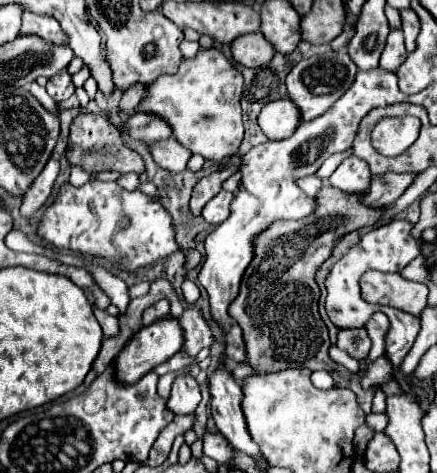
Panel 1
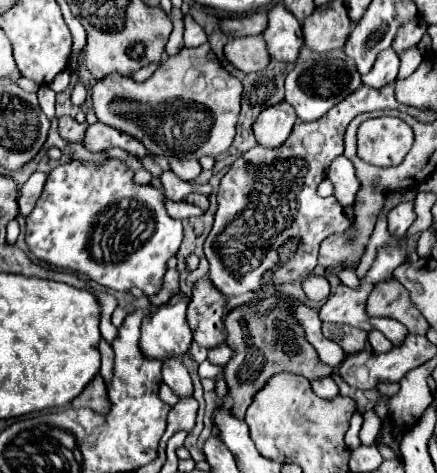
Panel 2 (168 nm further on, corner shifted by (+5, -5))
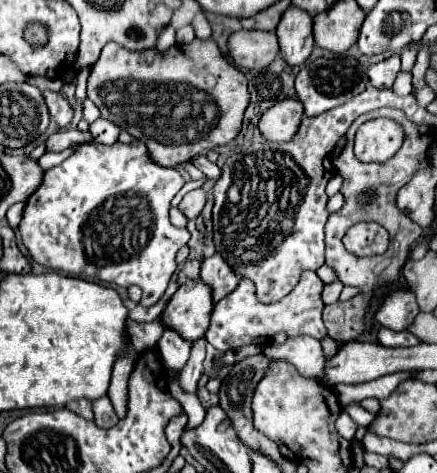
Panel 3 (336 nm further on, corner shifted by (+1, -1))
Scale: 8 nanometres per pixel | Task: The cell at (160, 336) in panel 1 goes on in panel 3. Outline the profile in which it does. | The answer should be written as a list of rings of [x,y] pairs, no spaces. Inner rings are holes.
[[[188,280],[170,298],[164,310],[164,324],[176,328],[186,340],[196,340],[206,334],[210,326],[210,314],[214,310],[212,290],[206,282]]]

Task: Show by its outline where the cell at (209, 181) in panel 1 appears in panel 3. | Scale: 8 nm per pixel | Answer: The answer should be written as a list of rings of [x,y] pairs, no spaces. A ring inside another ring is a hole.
[[[198,188],[198,190],[188,192],[188,194],[184,196],[184,200],[180,202],[178,208],[182,210],[182,214],[184,214],[188,220],[192,220],[192,218],[196,218],[196,216],[202,212],[204,204],[206,204],[206,194],[204,194],[202,188]]]

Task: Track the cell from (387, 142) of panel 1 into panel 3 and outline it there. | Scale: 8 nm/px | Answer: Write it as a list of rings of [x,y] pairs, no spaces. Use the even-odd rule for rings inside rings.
[[[376,118],[366,122],[354,140],[356,158],[362,162],[386,162],[404,142],[402,128],[388,118]]]

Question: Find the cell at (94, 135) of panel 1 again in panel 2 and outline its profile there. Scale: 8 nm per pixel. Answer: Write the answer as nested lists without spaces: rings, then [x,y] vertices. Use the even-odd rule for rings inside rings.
[[[60,118],[58,120],[58,132],[60,132],[60,136],[64,138],[64,140],[68,140],[68,142],[78,142],[78,144],[82,144],[84,142],[84,132],[86,132],[86,128],[88,128],[88,124],[84,122],[84,124],[78,124],[74,118]]]

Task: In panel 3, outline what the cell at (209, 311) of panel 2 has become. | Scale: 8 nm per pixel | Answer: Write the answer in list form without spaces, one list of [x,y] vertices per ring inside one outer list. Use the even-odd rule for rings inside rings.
[[[214,254],[202,262],[202,272],[200,278],[212,288],[212,298],[214,302],[220,300],[224,294],[232,292],[240,278],[232,272],[232,268],[224,262],[220,254]]]

